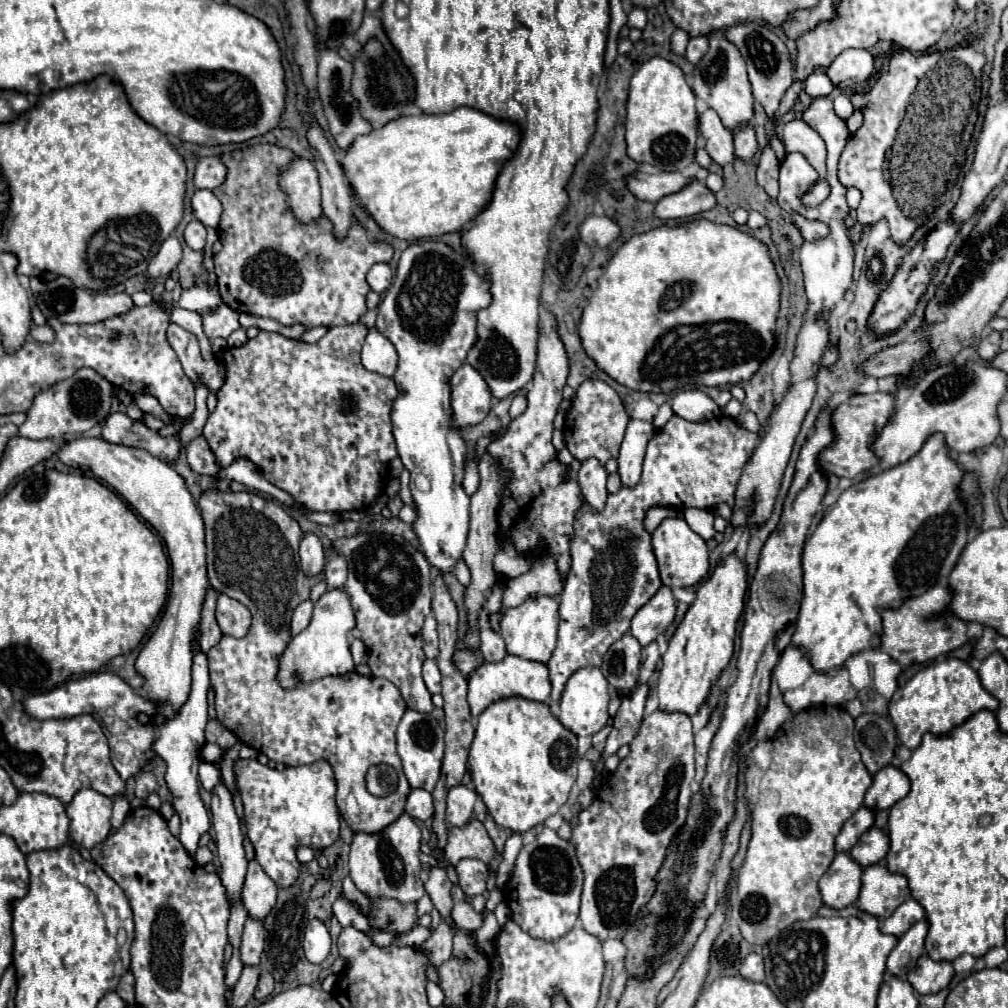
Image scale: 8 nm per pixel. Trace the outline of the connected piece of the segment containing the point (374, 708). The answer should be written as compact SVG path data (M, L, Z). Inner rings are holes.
M211 487L201 493L197 501L203 521L205 521L205 541L207 541L207 571L209 583L217 593L225 593L233 599L239 599L247 605L253 613L253 625L249 635L236 639L223 635L221 643L215 645L207 653L209 677L215 689L215 709L217 719L237 735L239 741L245 745L265 753L275 763L285 765L309 765L317 759L327 759L333 767L337 779L337 805L340 812L345 815L345 801L349 795L355 797L359 805L359 821L351 821L349 827L355 833L379 833L389 827L399 815L403 813L407 795L411 791L409 783L405 781L401 759L395 749L395 729L407 709L399 689L387 681L377 677L359 675L355 671L335 677L323 677L311 681L307 685L299 685L291 691L281 689L275 673L279 667L279 655L285 651L287 643L291 641L289 635L289 619L291 611L303 601L309 599L311 587L319 579L305 579L301 567L297 565L299 557L299 543L305 537L299 523L283 511L277 501L261 501L261 507L253 507L251 493L221 493L219 489ZM375 763L389 763L399 775L399 785L395 797L373 797L365 789L365 773L367 767Z

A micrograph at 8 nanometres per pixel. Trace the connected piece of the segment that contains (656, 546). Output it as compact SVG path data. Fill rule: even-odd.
M665 519L651 535L653 553L657 557L659 575L663 585L675 589L675 587L693 587L697 585L707 573L709 573L709 551L705 545L705 539L699 537L695 531L689 529L685 519Z

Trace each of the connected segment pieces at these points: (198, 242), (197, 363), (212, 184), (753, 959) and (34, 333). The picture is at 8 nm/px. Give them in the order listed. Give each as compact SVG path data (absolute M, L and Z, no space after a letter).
M193 219L193 221L185 227L183 237L185 237L187 247L191 247L193 251L203 251L203 247L205 247L205 227L203 227L197 219Z
M171 323L167 327L167 339L169 339L169 345L177 353L185 375L189 377L189 381L195 387L205 385L209 391L217 391L223 385L225 367L221 363L217 363L217 359L207 361L201 357L199 343L197 343L195 335L191 335L183 327Z
M203 157L195 165L195 175L193 175L193 185L197 189L215 189L219 183L223 183L227 175L227 169L217 157Z
M751 953L747 955L747 959L743 961L741 965L741 971L739 975L747 981L753 981L753 983L763 983L765 981L765 971L763 971L763 957L757 955L757 953Z
M31 325L31 337L35 337L41 343L53 343L55 341L55 331L49 325L43 325L43 327Z

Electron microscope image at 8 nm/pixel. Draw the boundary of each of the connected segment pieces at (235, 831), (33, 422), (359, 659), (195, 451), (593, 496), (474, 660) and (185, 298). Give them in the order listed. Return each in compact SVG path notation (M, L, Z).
M221 779L219 785L211 791L211 815L213 815L213 827L217 833L217 849L221 859L221 879L227 887L229 901L241 899L241 887L247 871L247 859L243 851L243 835L239 827L239 817L233 809L231 791L227 789L225 781Z
M79 369L71 379L65 379L57 387L41 391L35 397L31 409L27 411L25 423L19 427L19 435L35 441L83 435L91 427L99 425L95 417L103 419L101 413L109 413L111 399L113 399L113 385L107 379L103 379L99 373L91 369Z
M351 639L349 647L351 647L351 655L353 655L355 665L363 665L363 663L367 661L367 651L365 651L363 641L359 641L359 639Z
M203 435L195 437L187 445L187 461L193 471L203 475L217 475L223 467L217 463L215 453L211 451L207 439Z
M587 459L587 463L583 463L577 473L577 481L579 481L583 497L585 497L587 505L593 509L593 513L603 511L605 499L607 499L607 489L605 489L607 473L605 473L603 465L597 459Z
M455 649L455 653L453 653L453 663L455 663L455 667L457 667L465 677L469 677L469 675L483 663L483 659L481 659L481 653L479 653L479 651Z
M193 287L193 289L187 289L181 293L177 307L191 309L191 311L197 311L199 315L203 315L203 313L215 309L219 303L221 303L221 299L217 293L217 287Z

